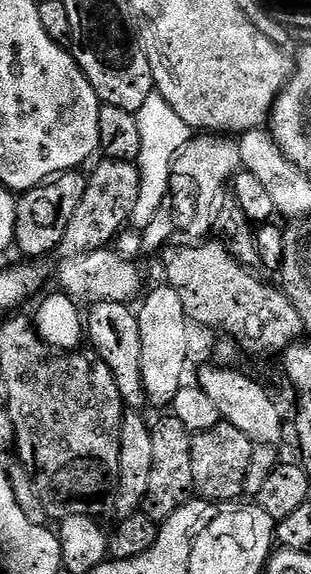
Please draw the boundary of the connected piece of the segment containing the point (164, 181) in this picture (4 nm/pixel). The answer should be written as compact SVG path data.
M153 92L146 103L136 112L138 123L138 135L141 136L140 154L135 164L140 173L140 190L136 195L136 202L132 207L130 225L133 230L143 231L154 219L155 213L162 207L168 191L168 183L171 181L172 164L176 157L186 148L188 141L194 136L194 130L162 99L162 95Z

